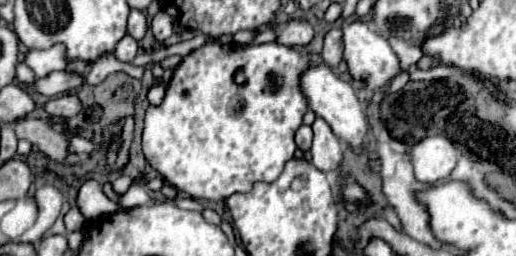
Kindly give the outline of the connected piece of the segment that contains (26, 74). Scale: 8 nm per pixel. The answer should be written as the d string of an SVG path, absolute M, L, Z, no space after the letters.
M18 62L16 66L16 78L20 83L27 85L32 85L36 80L34 72L24 62Z

